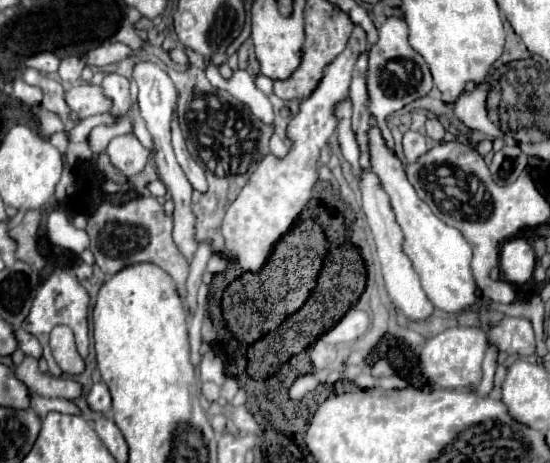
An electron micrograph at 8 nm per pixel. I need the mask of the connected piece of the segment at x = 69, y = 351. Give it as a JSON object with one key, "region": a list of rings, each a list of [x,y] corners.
{"region":[[[55,326],[51,330],[51,350],[65,374],[79,376],[85,370],[85,362],[75,348],[73,332],[67,326]]]}

